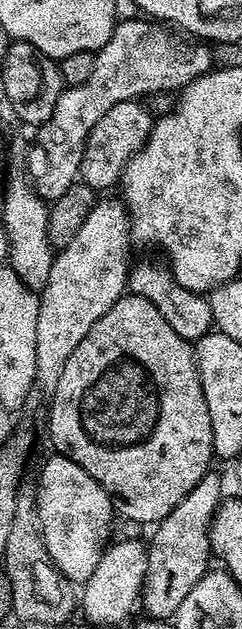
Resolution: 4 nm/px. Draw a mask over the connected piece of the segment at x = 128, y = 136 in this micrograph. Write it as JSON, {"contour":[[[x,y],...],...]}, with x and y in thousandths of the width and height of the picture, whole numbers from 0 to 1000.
{"contour":[[[579,159],[488,162],[488,169],[455,169],[438,181],[421,181],[409,194],[380,202],[355,219],[355,238],[339,245],[339,264],[326,285],[355,294],[401,302],[475,300],[496,289],[512,266],[566,238],[612,224],[628,211],[636,184],[591,172]]]}

